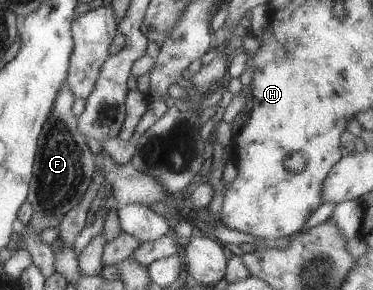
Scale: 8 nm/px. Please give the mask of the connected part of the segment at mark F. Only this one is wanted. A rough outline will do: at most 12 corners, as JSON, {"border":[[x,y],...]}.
{"border":[[62,82],[37,138],[25,200],[64,216],[95,168]]}

